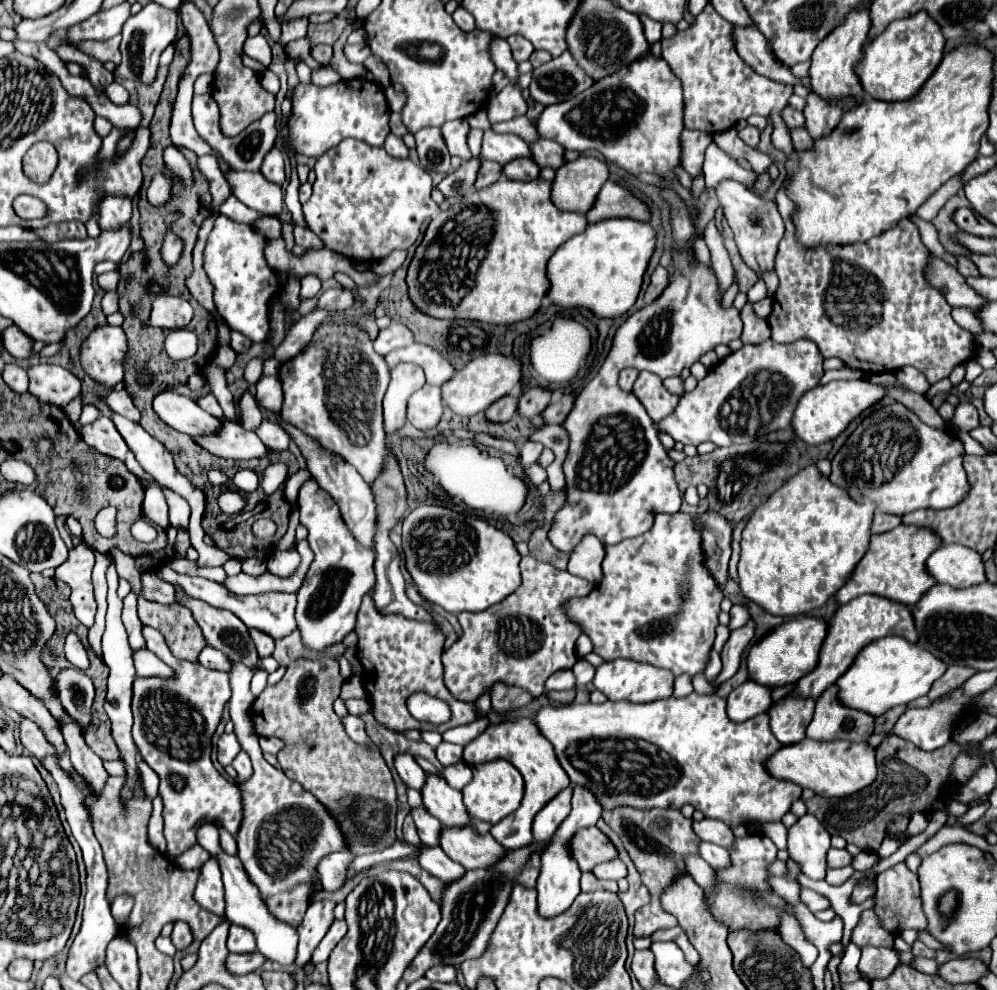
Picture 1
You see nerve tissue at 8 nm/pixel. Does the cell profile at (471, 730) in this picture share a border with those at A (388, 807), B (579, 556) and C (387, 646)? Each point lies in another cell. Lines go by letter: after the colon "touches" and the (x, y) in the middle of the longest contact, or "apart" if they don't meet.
A: apart
B: apart
C: touches (460, 725)

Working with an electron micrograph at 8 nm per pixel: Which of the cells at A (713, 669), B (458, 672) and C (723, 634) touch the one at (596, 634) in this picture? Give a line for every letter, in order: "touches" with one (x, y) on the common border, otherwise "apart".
A: touches (708, 659)
B: touches (570, 615)
C: touches (715, 635)

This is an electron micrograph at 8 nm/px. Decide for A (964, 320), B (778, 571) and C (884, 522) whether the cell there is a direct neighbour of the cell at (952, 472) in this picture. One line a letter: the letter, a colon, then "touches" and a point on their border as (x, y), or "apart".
A: apart
B: touches (850, 495)
C: touches (888, 513)

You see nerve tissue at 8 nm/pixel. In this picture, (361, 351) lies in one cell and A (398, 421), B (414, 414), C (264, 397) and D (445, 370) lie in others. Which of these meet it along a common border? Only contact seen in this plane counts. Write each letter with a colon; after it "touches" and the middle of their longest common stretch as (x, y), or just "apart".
A: touches (382, 404)
B: apart
C: touches (282, 392)
D: touches (386, 362)

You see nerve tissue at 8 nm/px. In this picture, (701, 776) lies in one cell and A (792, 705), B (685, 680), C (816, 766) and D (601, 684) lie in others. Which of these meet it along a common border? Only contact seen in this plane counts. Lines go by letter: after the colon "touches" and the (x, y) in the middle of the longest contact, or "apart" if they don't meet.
A: touches (771, 731)
B: touches (683, 696)
C: touches (778, 777)
D: touches (639, 703)

